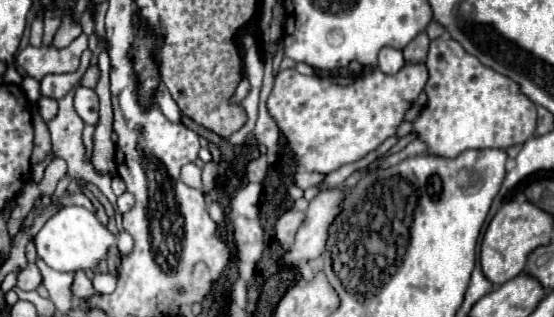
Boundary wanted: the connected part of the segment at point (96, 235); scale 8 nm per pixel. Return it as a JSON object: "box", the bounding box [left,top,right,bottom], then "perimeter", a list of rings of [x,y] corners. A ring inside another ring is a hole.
{"box":[34,206,114,272],"perimeter":[[[66,206],[58,210],[48,222],[42,226],[42,230],[34,236],[38,256],[56,272],[86,272],[96,270],[102,260],[106,260],[108,250],[114,242],[114,236],[108,232],[108,228],[98,222],[93,212],[82,206]]]}

